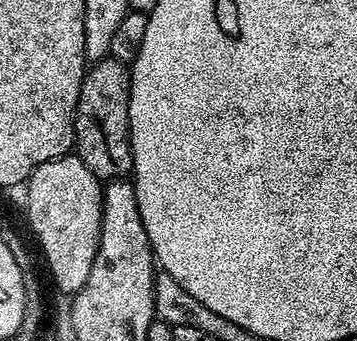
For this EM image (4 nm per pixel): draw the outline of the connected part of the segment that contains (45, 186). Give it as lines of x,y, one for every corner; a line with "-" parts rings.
77,154
62,155
58,159
40,165
31,173
26,190
26,219
42,246
42,255
46,258
46,267
54,278
54,283
66,294
73,297
88,281
88,273
92,273
92,261
96,257
96,249
100,241
102,228
102,188
103,184
84,165

